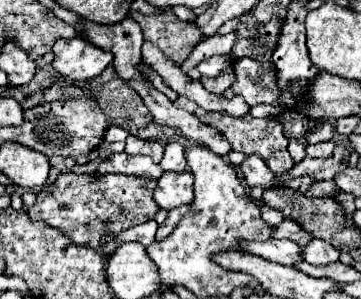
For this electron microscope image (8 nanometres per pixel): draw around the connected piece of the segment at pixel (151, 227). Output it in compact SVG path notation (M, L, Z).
M155 220L145 222L145 224L139 224L139 226L133 226L133 228L125 230L121 236L111 236L111 242L117 242L117 246L123 244L123 242L139 242L147 248L155 240L157 228L159 228L159 224Z

